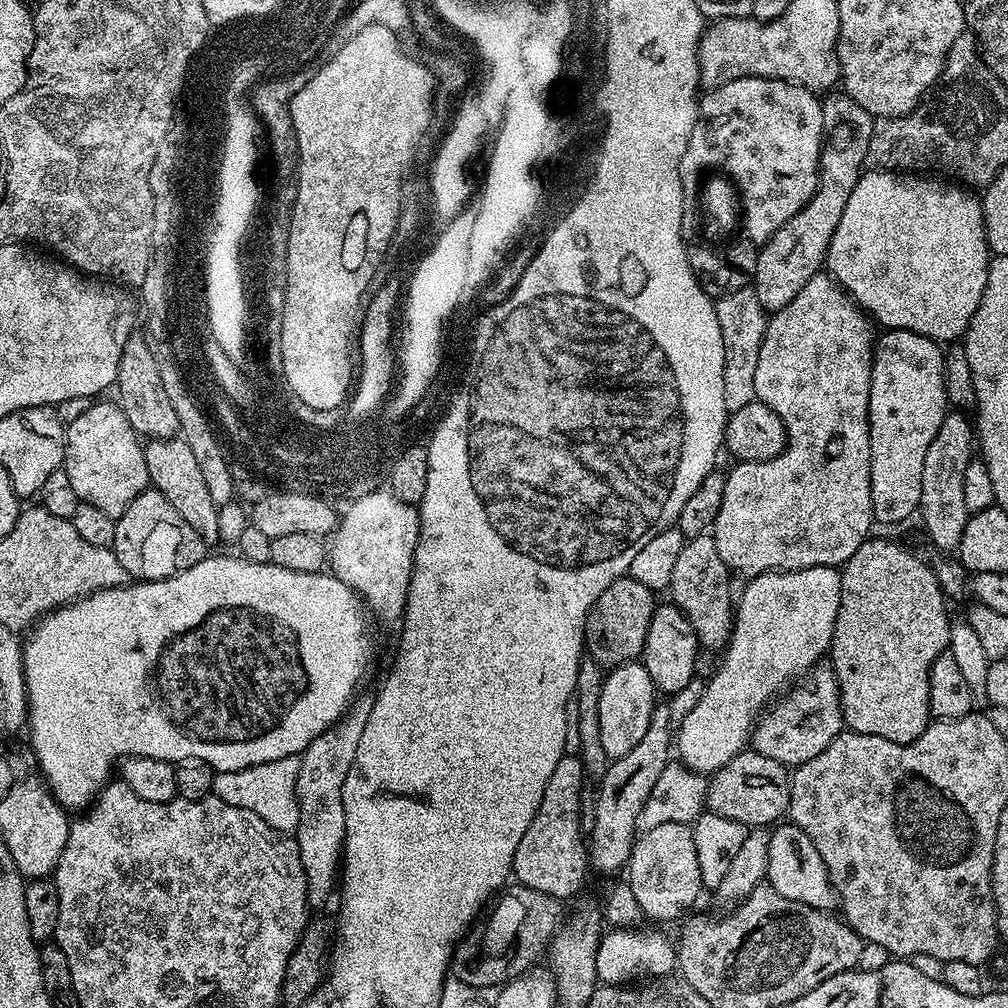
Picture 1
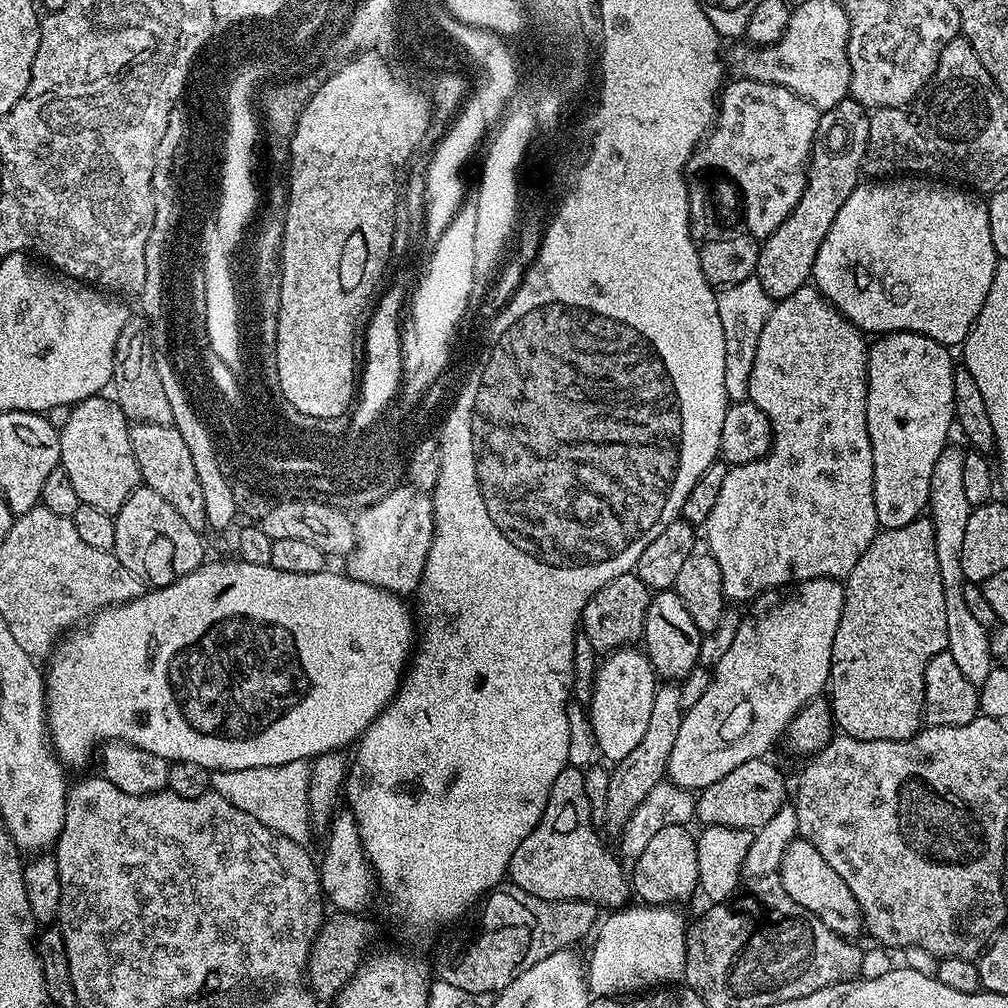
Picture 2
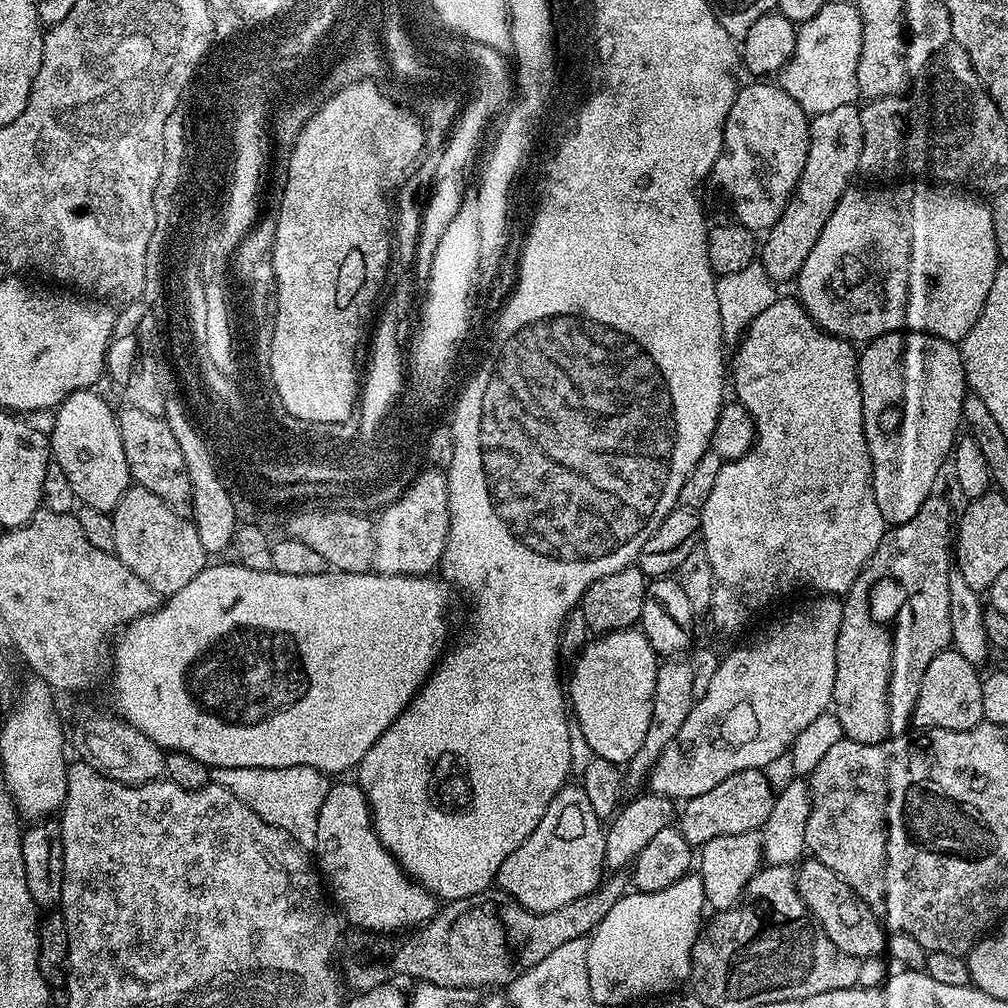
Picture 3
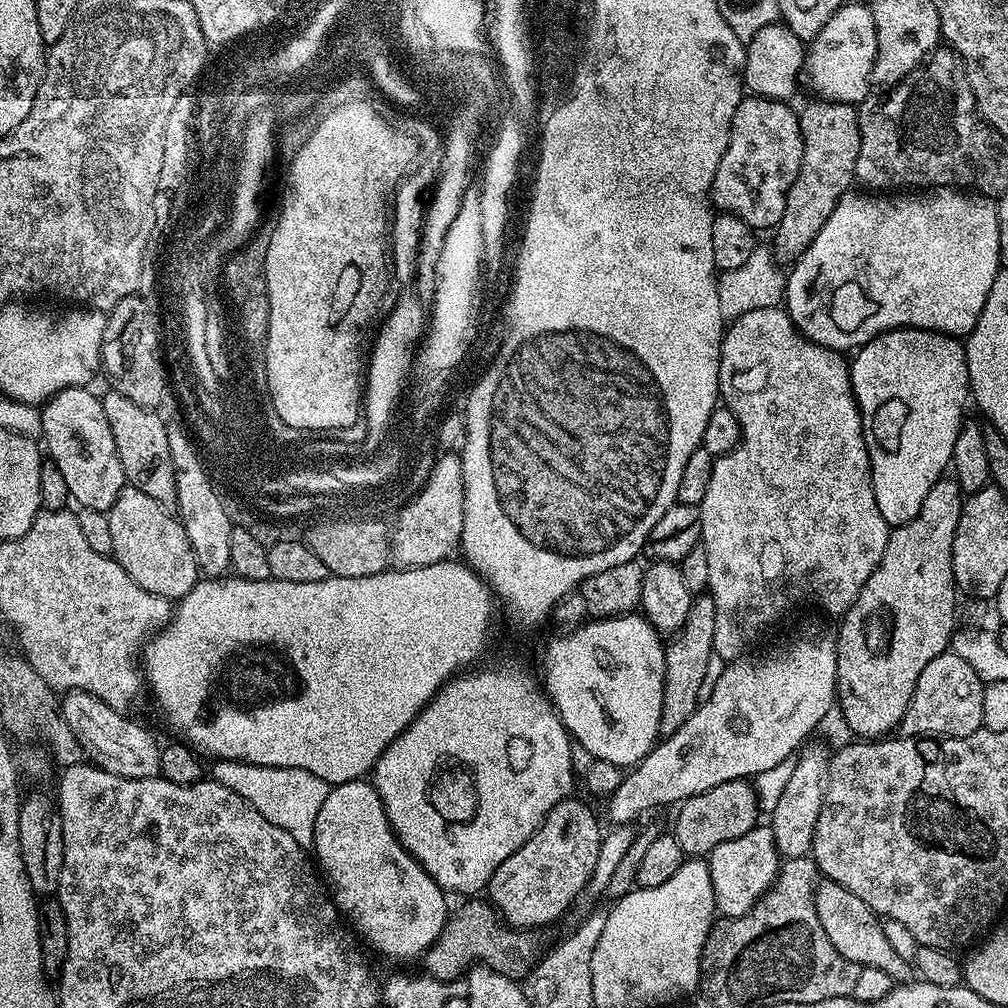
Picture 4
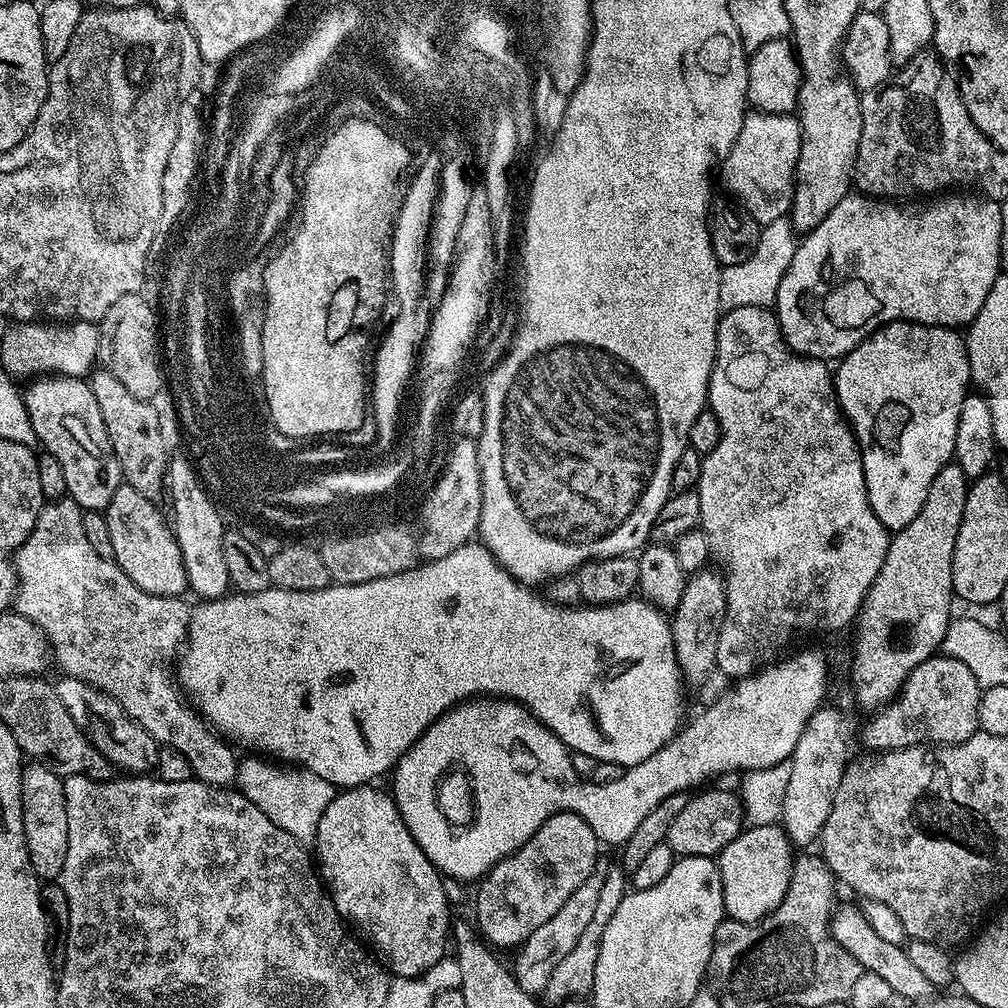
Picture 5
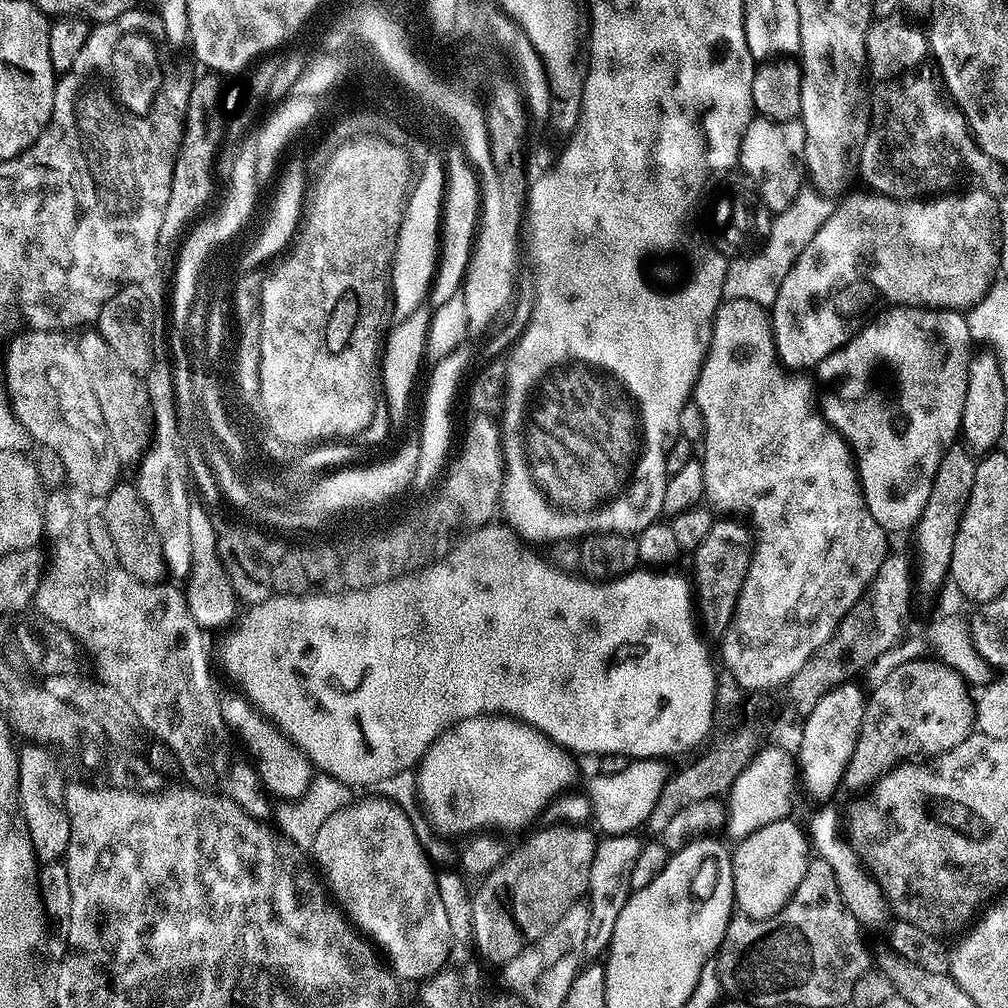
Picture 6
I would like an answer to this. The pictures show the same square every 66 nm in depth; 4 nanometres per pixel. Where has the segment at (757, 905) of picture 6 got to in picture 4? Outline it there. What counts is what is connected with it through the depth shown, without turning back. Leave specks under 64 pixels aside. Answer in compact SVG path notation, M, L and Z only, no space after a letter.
M757 826L746 830L746 834L742 834L742 838L730 838L730 842L722 842L722 846L714 846L714 850L709 852L706 857L706 863L710 870L710 882L714 882L716 911L721 917L731 918L746 914L768 893L768 887L773 884L780 872L782 857L779 850L776 849L771 827Z

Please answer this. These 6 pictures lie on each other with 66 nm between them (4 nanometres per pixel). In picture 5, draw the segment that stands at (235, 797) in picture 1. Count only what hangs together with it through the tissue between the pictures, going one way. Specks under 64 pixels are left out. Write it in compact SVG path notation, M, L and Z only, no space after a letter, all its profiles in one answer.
M241 759L236 766L235 787L274 826L286 830L298 843L305 846L315 845L318 822L338 791L335 784L326 782L326 778L318 778L318 774L307 770L295 770L296 772L283 772L280 768L274 768L267 759L244 760Z

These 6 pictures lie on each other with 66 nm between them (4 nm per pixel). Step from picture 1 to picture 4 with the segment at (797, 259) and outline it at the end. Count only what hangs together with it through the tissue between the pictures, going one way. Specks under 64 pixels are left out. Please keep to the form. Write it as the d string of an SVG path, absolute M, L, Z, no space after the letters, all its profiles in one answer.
M813 99L813 104L808 104L799 113L800 133L804 139L804 153L802 154L802 166L798 170L798 178L794 186L786 194L786 210L782 210L782 218L776 224L774 235L774 255L777 261L794 262L804 253L806 246L818 238L818 230L826 226L830 214L834 214L834 206L853 187L856 180L856 163L858 162L858 150L860 149L860 117L857 109L851 104L836 104L832 100Z

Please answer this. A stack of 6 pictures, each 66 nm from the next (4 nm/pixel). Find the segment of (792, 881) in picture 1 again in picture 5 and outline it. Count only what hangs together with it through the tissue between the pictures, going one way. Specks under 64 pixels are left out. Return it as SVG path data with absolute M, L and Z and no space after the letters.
M841 903L832 914L832 936L859 962L863 971L878 974L886 978L893 997L904 1000L921 1000L927 1002L933 999L934 986L917 968L910 963L907 951L894 942L885 942L866 922L863 907Z

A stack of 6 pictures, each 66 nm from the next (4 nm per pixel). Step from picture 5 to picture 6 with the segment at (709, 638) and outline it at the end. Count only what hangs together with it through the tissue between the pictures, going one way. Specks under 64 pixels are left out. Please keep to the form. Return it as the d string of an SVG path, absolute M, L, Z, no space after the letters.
M722 518L713 523L710 534L702 538L695 552L691 553L692 576L690 587L694 593L694 616L699 627L704 627L708 636L723 637L738 602L738 594L742 590L742 582L746 578L746 570L752 560L750 536L739 528L739 523Z

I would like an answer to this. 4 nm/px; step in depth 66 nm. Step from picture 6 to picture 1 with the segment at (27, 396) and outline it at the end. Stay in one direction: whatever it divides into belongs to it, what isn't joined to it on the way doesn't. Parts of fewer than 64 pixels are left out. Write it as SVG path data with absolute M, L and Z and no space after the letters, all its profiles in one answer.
M94 402L73 424L67 425L62 467L81 504L98 506L98 510L114 517L121 516L150 484L144 444L116 402Z

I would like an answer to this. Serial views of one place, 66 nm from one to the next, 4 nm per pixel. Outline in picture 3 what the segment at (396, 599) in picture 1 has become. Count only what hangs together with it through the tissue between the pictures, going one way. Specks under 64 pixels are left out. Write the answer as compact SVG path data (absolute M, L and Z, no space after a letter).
M437 472L425 475L416 487L411 488L404 500L383 516L380 527L380 541L377 547L377 573L382 576L427 576L439 565L450 530L448 509L448 482L442 481Z

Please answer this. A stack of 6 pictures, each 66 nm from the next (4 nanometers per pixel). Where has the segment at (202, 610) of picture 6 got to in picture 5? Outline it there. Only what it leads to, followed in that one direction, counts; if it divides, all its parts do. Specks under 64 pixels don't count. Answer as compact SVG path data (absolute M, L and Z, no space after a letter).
M173 455L168 462L166 471L166 492L172 498L172 516L170 512L170 527L176 537L180 553L186 566L186 578L191 595L200 597L201 601L218 600L229 591L228 575L226 574L226 561L222 558L222 538L224 537L225 524L217 508L217 501L210 495L209 489L202 483L193 461L187 455Z

